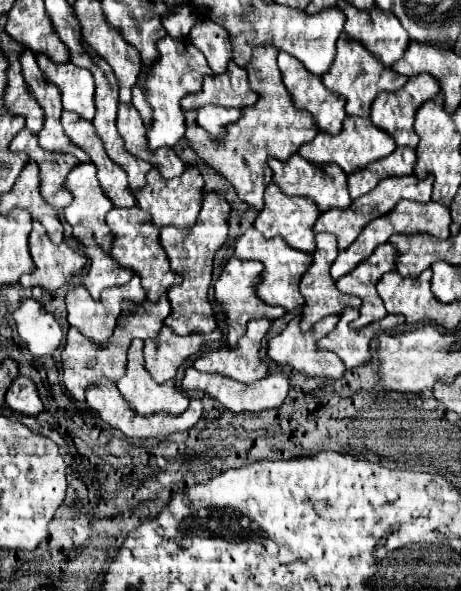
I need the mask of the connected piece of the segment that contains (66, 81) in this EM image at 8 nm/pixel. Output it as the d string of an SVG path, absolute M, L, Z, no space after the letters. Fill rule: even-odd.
M43 54L37 56L37 64L43 76L59 88L63 108L91 122L95 116L95 104L93 104L95 84L91 72L87 72L85 68L77 68L71 62L57 66Z

